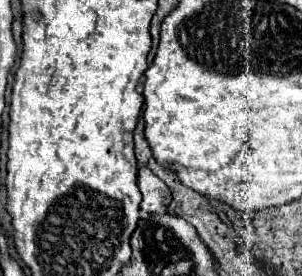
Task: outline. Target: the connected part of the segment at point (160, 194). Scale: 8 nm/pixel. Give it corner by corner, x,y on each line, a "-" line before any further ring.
141,168
139,170
139,190
143,194
143,202
141,202
141,210
155,214
155,212
163,212
167,208
167,204
171,202
171,192
167,188
167,184
163,180
159,180
149,168

